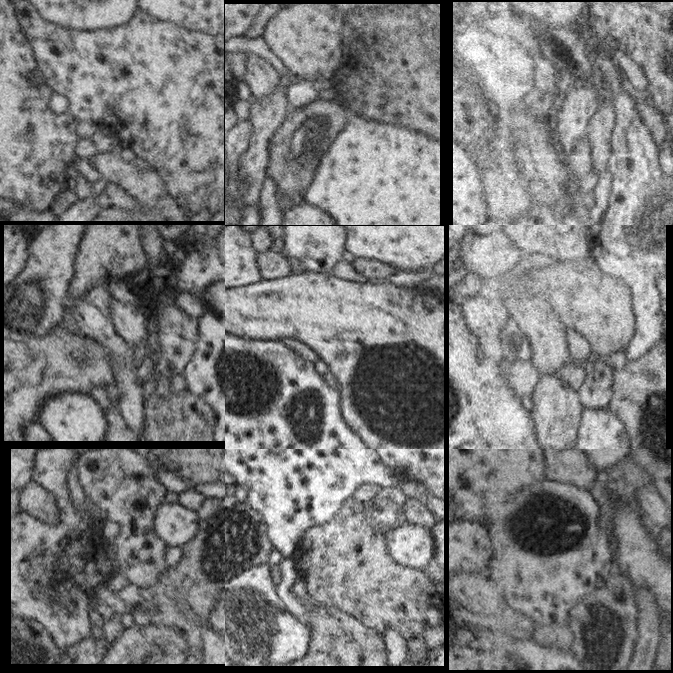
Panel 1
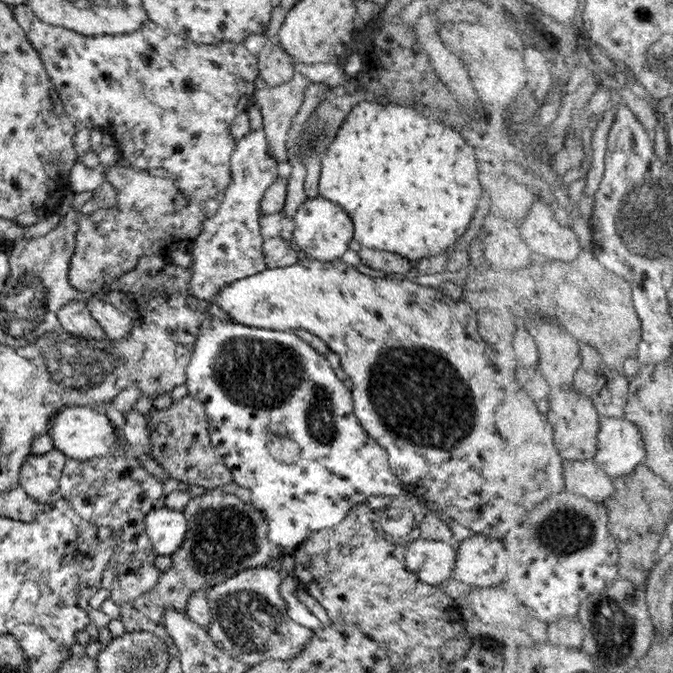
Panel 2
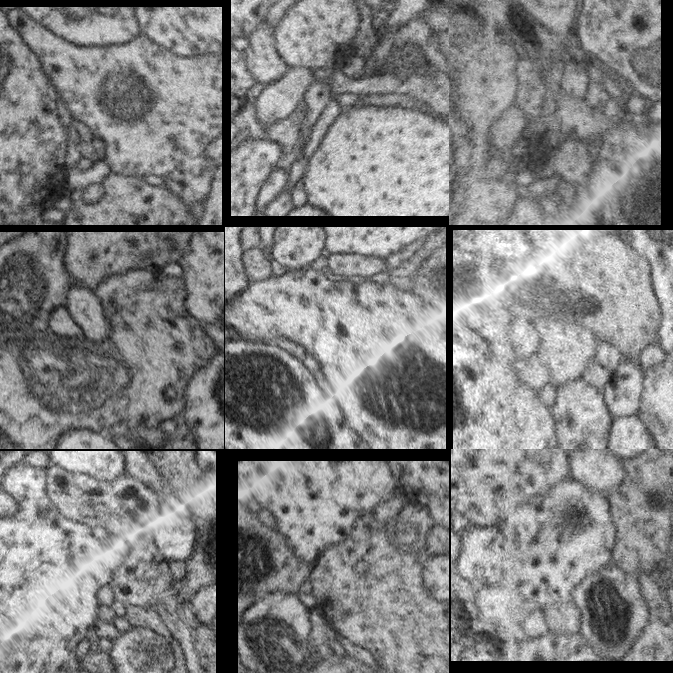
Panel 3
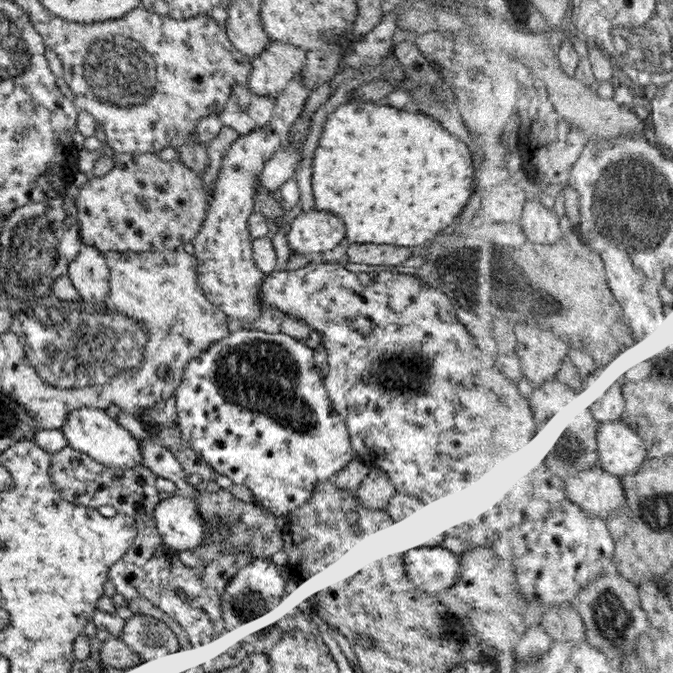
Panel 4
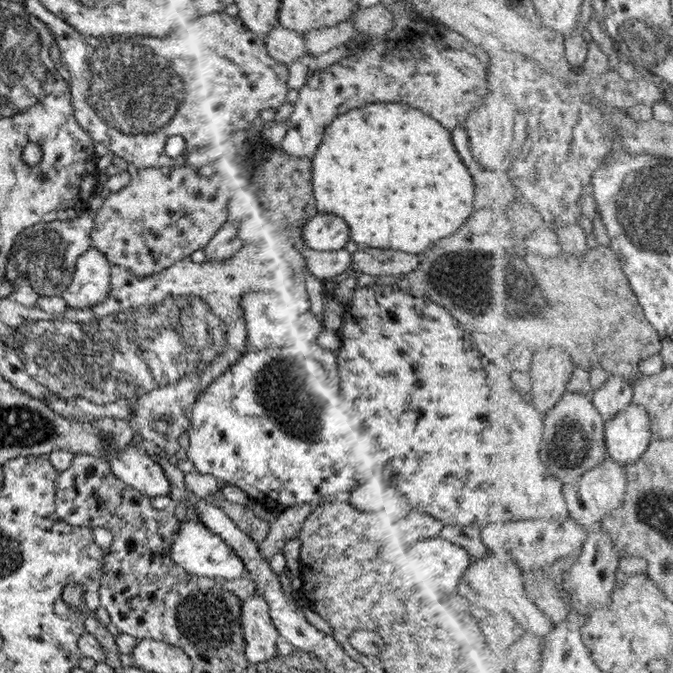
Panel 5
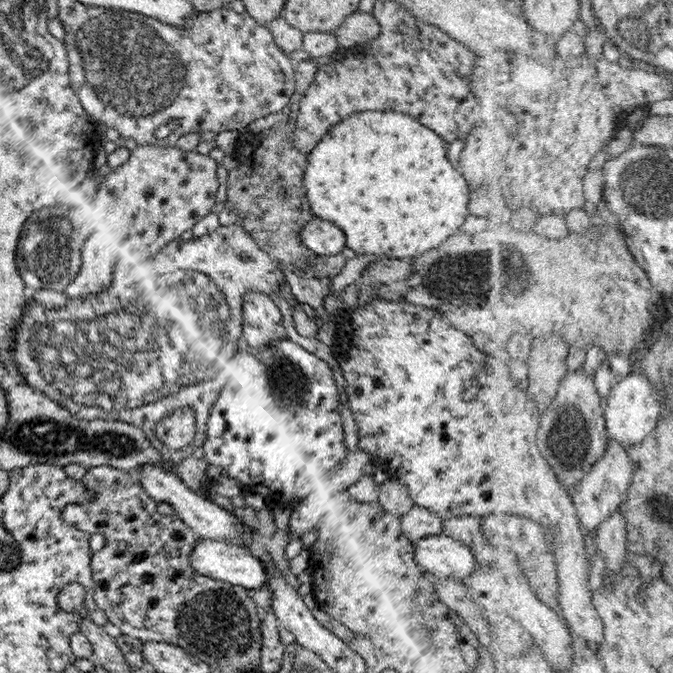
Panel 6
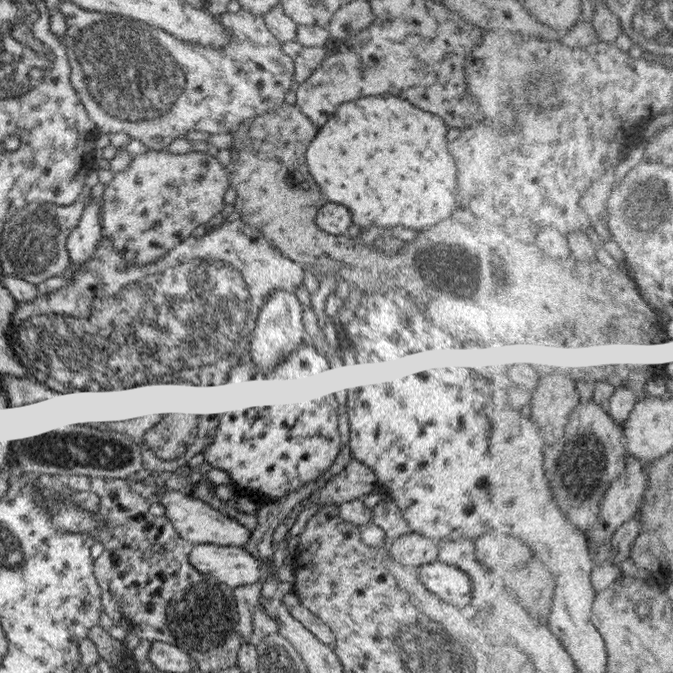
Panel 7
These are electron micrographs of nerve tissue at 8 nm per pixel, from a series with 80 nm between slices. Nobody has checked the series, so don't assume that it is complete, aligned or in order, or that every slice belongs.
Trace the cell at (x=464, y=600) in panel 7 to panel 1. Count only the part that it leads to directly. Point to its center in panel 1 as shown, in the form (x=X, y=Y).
(x=412, y=547)

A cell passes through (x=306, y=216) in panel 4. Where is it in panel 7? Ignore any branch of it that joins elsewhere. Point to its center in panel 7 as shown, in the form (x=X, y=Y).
(x=332, y=219)

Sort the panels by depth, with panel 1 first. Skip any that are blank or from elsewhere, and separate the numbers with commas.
1, 2, 3, 4, 5, 6, 7

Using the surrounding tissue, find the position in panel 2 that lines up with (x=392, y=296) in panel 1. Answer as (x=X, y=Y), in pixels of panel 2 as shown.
(x=403, y=292)

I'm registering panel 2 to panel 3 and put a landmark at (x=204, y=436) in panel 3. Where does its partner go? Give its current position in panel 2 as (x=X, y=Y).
(x=207, y=411)

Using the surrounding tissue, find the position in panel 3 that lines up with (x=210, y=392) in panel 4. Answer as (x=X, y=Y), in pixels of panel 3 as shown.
(x=219, y=415)

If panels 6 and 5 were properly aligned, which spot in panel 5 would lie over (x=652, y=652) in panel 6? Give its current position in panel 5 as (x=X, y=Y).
(x=639, y=644)

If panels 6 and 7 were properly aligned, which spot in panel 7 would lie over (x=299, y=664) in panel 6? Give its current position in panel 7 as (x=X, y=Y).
(x=274, y=657)

